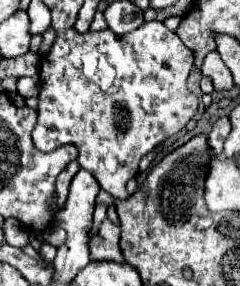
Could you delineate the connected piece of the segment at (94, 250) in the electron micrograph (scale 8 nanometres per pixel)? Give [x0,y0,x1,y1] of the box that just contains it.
[90,220,124,262]

